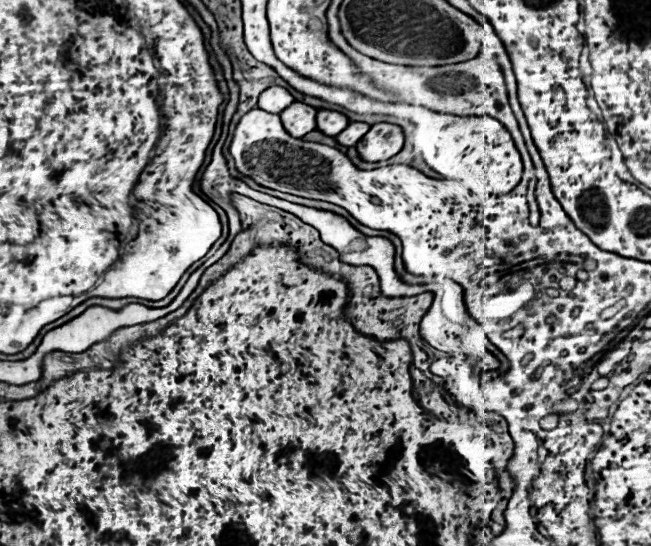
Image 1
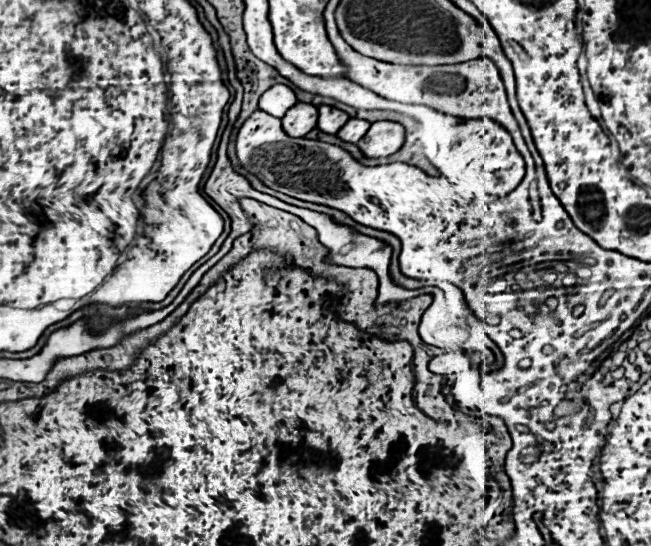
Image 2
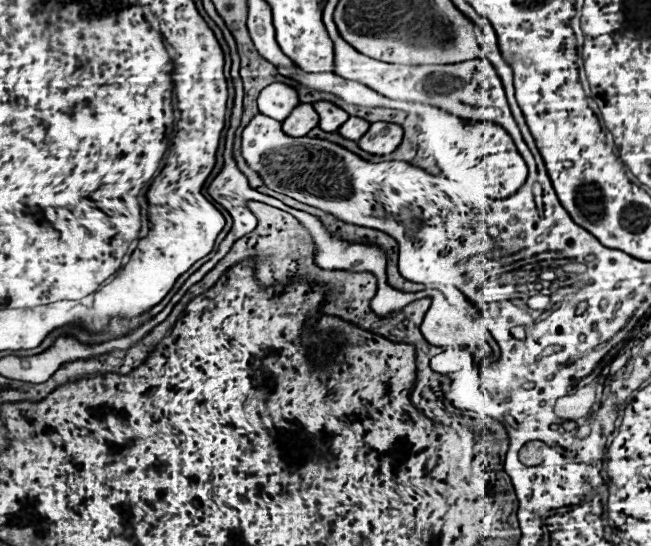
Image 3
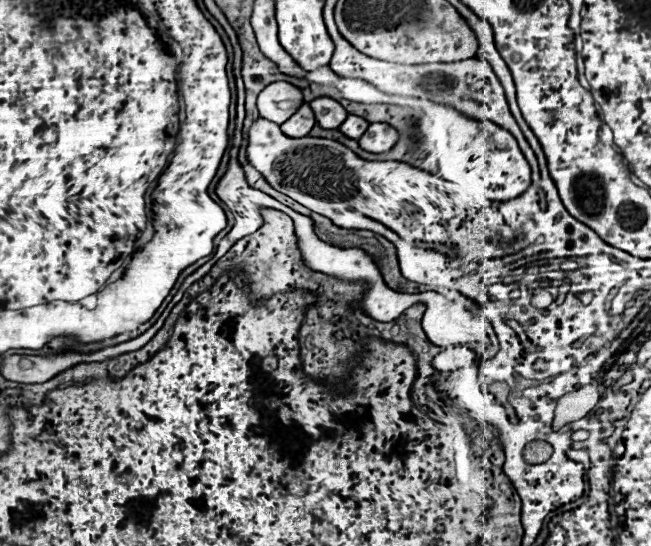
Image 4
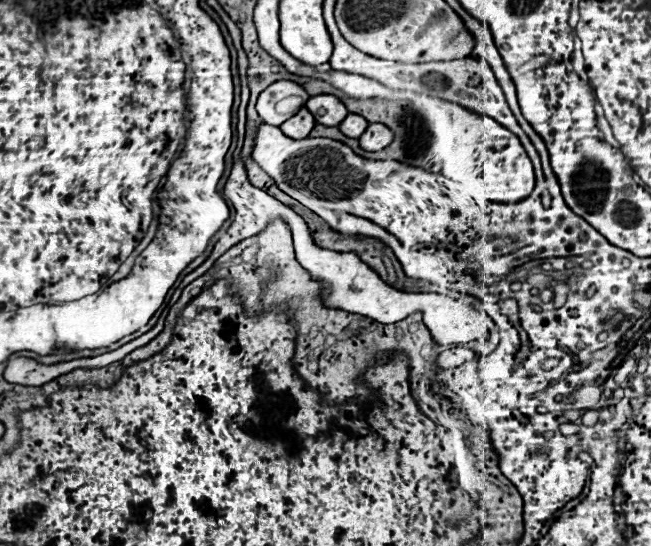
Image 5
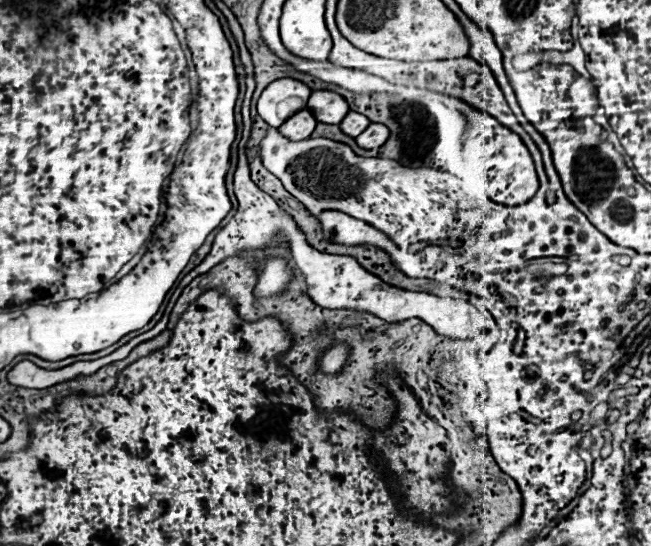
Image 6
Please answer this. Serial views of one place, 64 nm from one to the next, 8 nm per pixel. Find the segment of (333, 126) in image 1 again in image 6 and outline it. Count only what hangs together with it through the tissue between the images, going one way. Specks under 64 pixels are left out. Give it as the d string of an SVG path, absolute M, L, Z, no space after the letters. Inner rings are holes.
M316 90L316 92L312 92L306 108L322 124L340 124L342 118L350 110L346 100L340 94L332 92L332 90Z

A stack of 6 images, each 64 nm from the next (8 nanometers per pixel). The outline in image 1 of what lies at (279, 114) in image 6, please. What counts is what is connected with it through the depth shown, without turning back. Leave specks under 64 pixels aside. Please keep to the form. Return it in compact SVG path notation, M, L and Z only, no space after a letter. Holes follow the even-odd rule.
M272 86L266 92L262 92L258 108L270 112L270 114L282 114L290 104L294 102L294 96L286 88Z

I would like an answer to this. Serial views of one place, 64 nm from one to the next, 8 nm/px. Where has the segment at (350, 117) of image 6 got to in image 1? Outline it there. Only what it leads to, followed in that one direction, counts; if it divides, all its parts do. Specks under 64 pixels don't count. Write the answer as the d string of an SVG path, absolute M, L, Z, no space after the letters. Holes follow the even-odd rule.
M350 122L338 136L336 140L342 144L342 146L356 146L356 142L370 130L370 124L366 122Z

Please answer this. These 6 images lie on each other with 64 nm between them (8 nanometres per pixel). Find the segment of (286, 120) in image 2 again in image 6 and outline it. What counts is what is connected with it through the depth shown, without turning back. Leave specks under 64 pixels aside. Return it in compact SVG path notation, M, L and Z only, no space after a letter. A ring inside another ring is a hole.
M302 110L302 112L294 114L290 120L286 120L278 128L278 132L288 140L306 140L306 138L310 138L316 124L318 122L314 120L314 116L310 116L310 112L306 112L306 110Z

